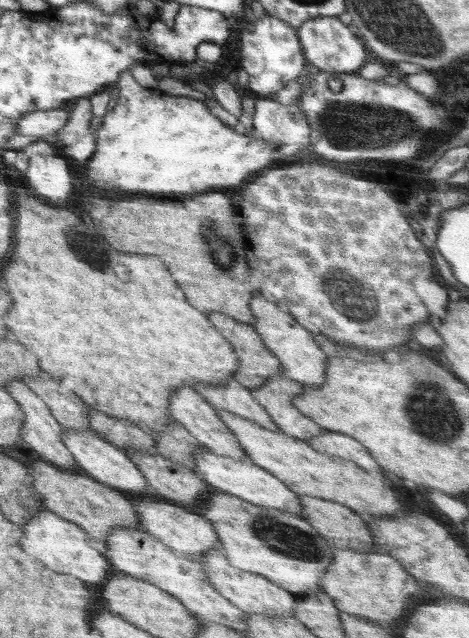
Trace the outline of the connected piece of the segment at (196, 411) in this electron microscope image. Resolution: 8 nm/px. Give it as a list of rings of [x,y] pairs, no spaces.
[[[178,389],[172,399],[168,399],[168,411],[170,416],[182,424],[192,436],[214,455],[224,456],[234,460],[246,460],[246,452],[240,445],[238,438],[220,420],[218,411],[215,410],[198,392],[194,389]]]

